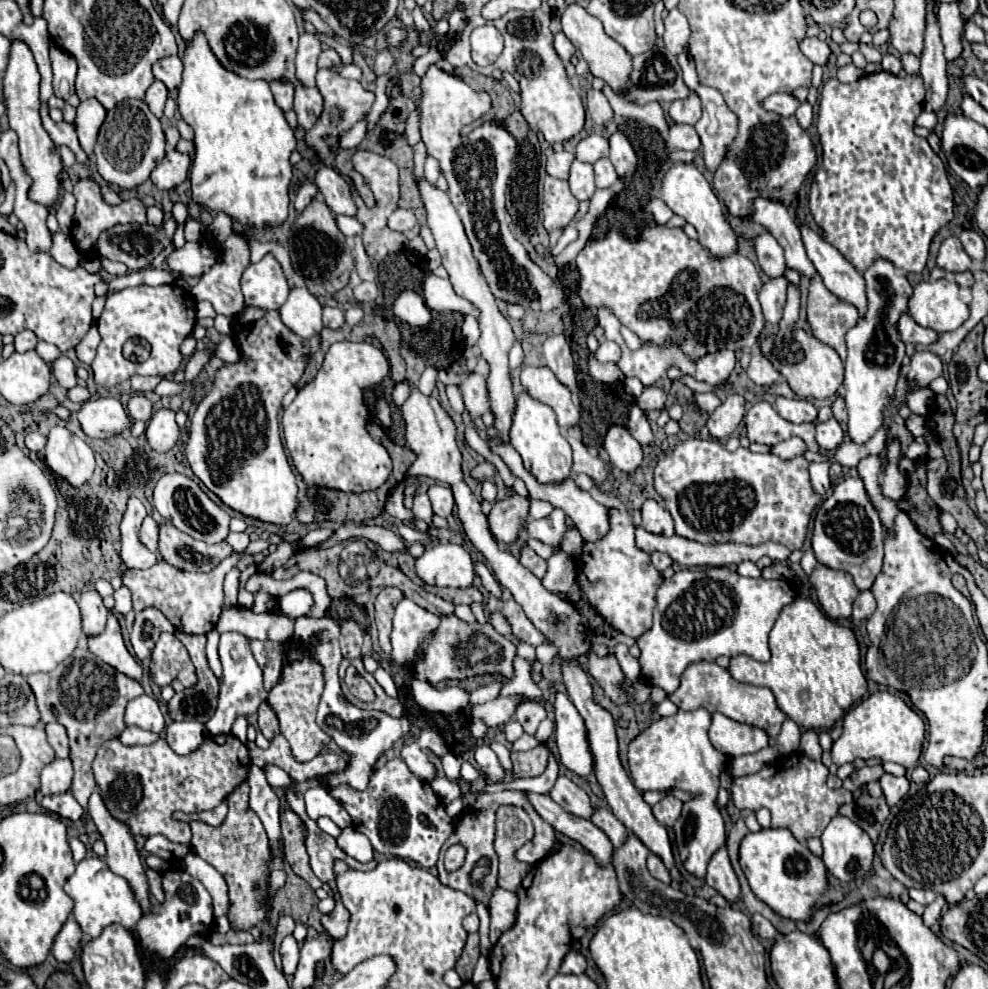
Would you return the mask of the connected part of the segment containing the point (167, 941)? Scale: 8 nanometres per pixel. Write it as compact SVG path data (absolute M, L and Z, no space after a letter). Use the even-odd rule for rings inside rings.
M184 870L164 872L162 888L164 888L164 902L152 906L144 914L144 918L140 918L134 934L140 938L142 946L164 958L170 958L192 934L202 934L214 924L214 912L212 912L212 898L208 890Z

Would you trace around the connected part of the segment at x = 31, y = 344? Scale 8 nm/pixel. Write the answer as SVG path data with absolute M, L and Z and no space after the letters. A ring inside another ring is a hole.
M24 330L16 336L14 340L14 346L16 346L16 352L28 352L28 350L34 350L38 344L38 338L32 330Z

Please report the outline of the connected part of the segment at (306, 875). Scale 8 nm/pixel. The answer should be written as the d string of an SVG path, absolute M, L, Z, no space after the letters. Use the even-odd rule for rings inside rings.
M286 810L280 816L280 824L282 824L282 844L284 844L286 862L312 888L320 888L322 882L320 878L316 878L316 874L312 874L312 868L308 866L308 854L304 850L304 834L308 834L306 824L292 810Z

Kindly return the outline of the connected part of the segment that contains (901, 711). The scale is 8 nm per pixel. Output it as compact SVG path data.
M874 692L866 700L852 706L842 720L842 734L832 744L832 762L842 766L856 758L880 758L882 762L896 762L904 768L914 768L924 742L922 718L898 696L890 692Z

